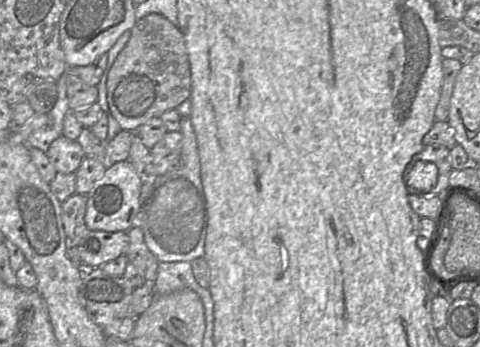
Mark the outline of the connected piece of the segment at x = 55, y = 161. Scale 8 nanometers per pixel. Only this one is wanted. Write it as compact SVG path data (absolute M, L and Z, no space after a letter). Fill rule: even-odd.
M63 135L50 144L47 156L57 172L62 173L75 173L86 157L76 140L71 140Z

